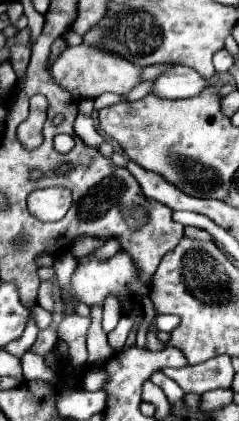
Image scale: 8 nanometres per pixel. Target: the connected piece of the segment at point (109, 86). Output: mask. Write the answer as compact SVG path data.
M69 46L51 68L53 78L67 90L75 100L83 98L97 98L103 92L117 92L117 94L129 94L139 82L141 82L143 68L125 60L119 54L113 54L109 50L97 48L97 46Z

